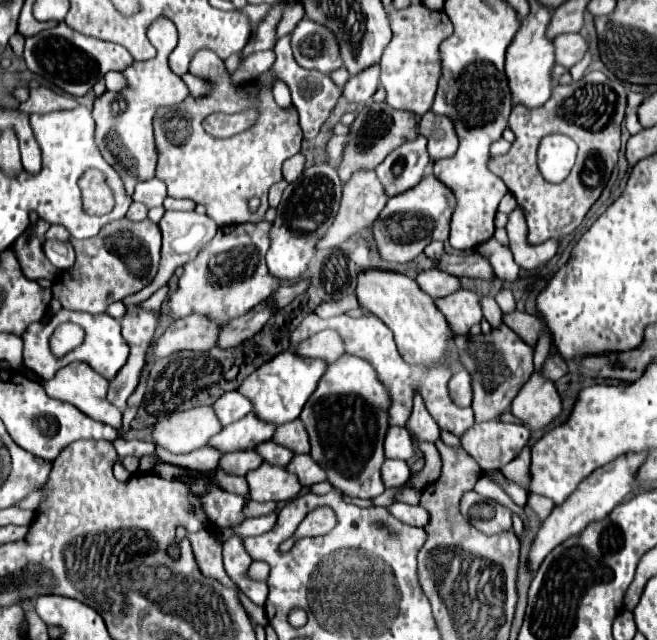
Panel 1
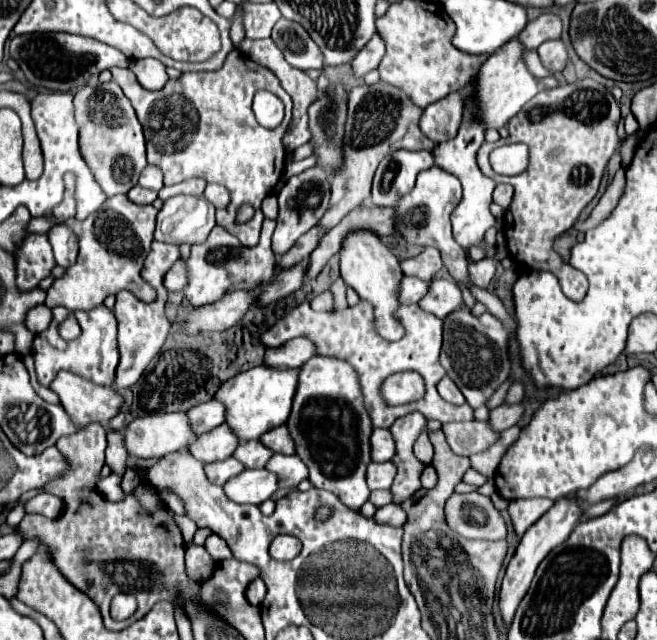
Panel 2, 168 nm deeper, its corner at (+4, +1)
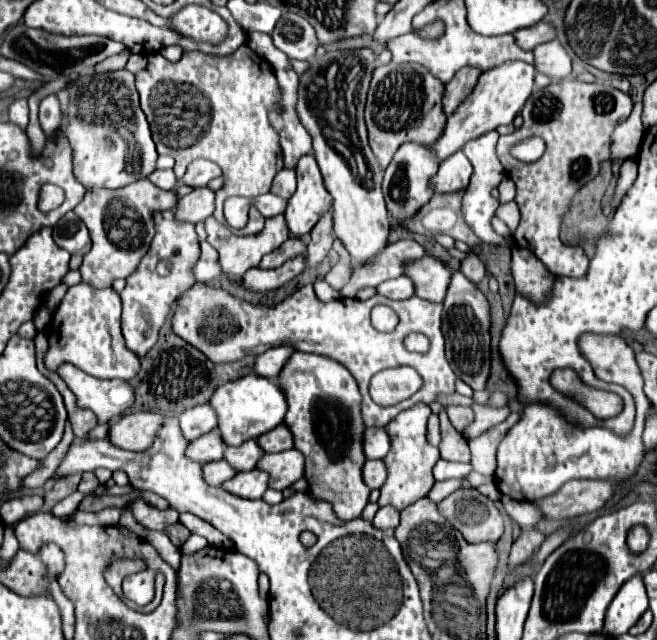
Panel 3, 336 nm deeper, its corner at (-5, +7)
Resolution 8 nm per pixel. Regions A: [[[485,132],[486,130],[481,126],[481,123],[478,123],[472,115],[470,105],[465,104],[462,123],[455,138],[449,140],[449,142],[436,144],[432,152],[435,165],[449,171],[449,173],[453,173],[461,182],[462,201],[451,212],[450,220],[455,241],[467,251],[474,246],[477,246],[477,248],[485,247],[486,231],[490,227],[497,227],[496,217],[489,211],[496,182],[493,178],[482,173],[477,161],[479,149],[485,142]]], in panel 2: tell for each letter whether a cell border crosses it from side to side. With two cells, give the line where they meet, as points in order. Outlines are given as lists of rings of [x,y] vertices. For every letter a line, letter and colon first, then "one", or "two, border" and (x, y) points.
A: one

